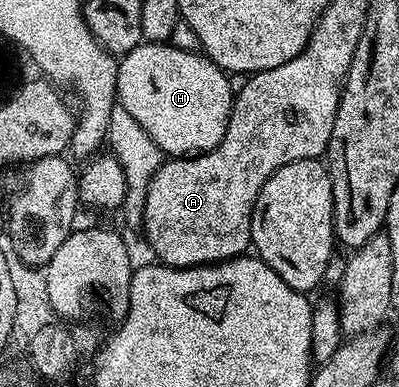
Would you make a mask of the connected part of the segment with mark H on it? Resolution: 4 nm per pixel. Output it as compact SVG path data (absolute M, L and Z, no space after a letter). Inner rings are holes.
M146 42L132 48L132 52L121 55L118 62L117 105L128 110L129 115L142 124L152 140L166 156L193 156L205 154L216 148L228 128L230 105L234 103L234 93L229 90L227 71L221 70L211 58L201 52L190 53L180 48L160 42Z

